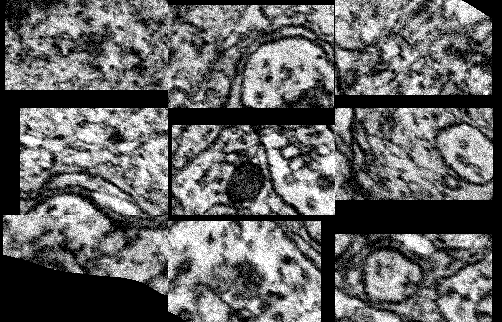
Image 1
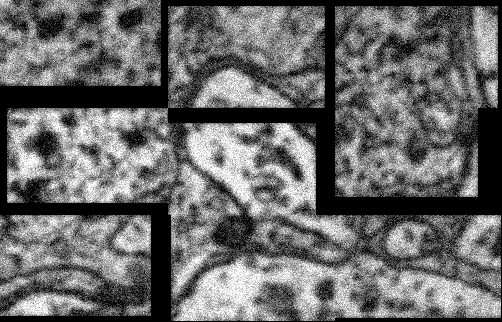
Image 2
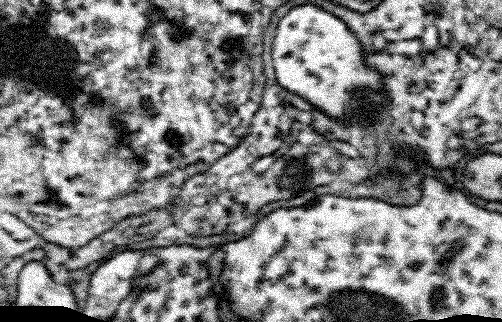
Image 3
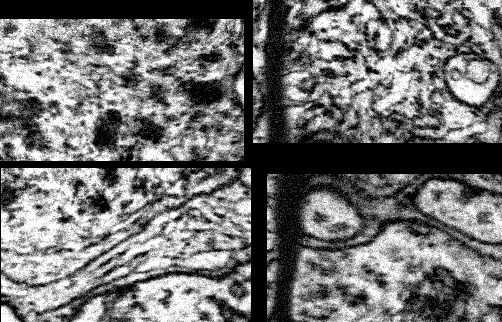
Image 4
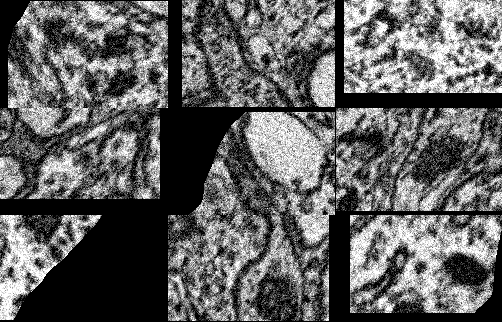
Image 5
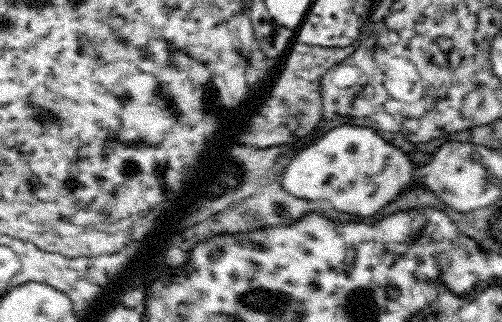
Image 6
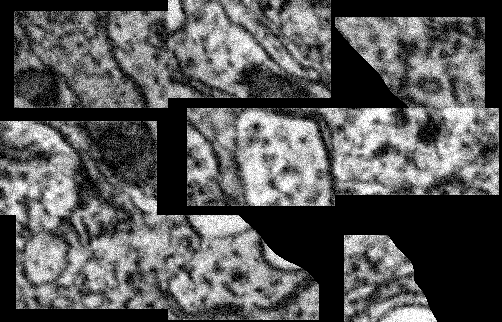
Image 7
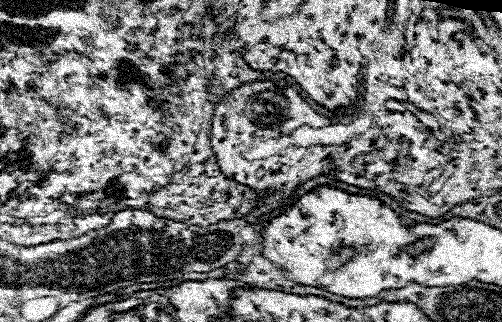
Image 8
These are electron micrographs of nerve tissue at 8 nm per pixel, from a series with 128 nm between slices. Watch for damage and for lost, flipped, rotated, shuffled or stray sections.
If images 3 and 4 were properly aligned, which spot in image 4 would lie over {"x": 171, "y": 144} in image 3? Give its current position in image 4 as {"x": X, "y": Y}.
{"x": 148, "y": 182}

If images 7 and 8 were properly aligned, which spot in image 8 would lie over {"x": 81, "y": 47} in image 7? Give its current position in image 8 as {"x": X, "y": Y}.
{"x": 219, "y": 192}

